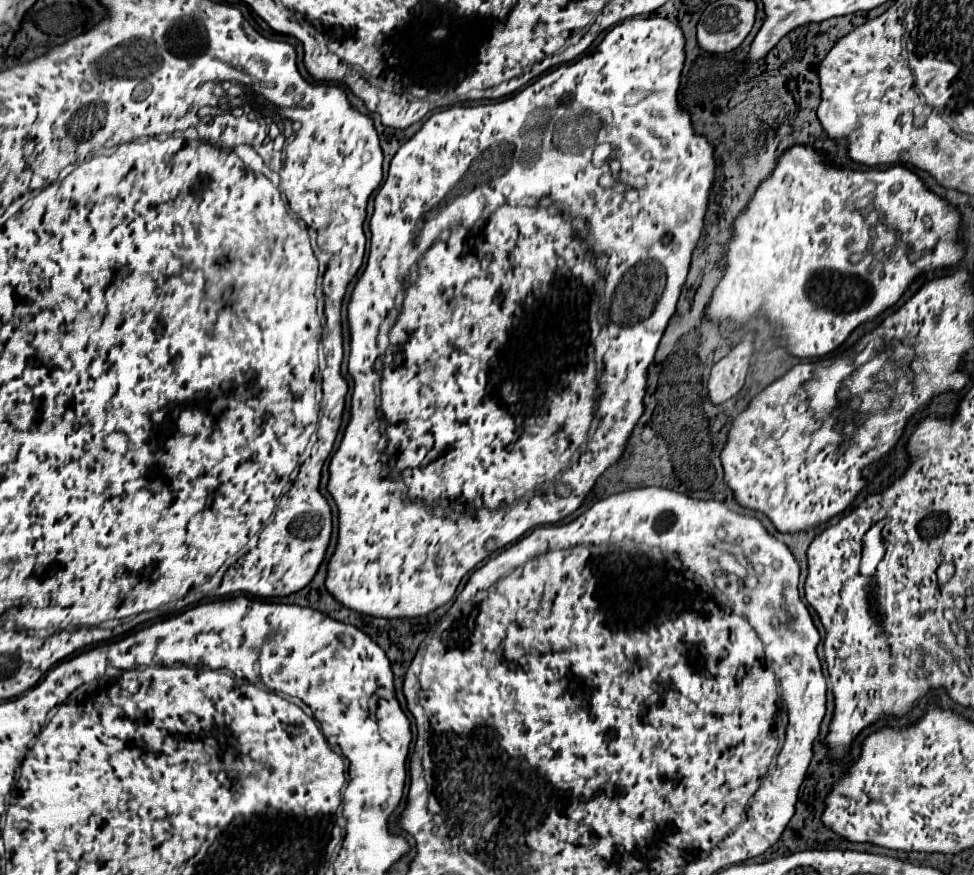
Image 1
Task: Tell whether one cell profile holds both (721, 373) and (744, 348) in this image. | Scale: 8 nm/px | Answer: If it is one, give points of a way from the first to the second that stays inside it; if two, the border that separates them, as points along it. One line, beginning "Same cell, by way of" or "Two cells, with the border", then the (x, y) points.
Same cell, by way of (731, 360)

